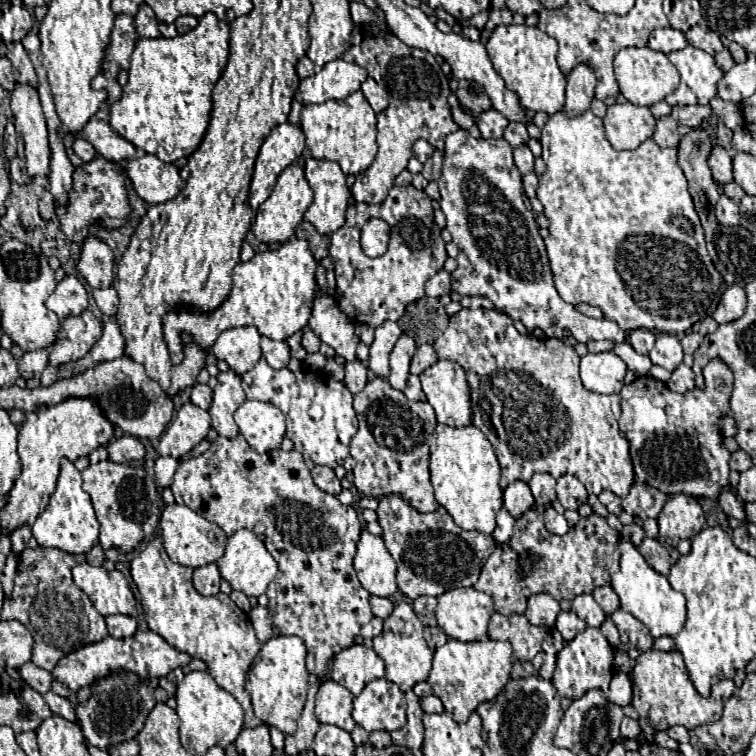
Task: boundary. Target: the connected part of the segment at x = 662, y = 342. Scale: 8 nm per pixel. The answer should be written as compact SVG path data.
M660 334L650 352L652 364L658 364L666 370L674 370L682 362L682 346L674 334Z

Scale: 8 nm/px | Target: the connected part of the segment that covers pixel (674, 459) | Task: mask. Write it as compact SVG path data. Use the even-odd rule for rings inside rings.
M712 360L703 369L703 375L705 378L704 388L702 390L694 388L694 390L688 390L684 394L668 390L668 386L664 382L658 382L650 376L636 378L632 384L624 386L620 392L622 402L626 402L630 398L648 398L650 404L654 406L656 418L652 418L652 420L656 420L656 422L642 422L642 428L626 428L622 434L630 442L630 456L634 462L636 480L650 484L664 494L684 492L684 494L694 496L694 498L716 498L720 494L720 490L728 484L730 452L726 448L722 448L722 434L714 422L716 422L716 418L728 414L728 398L732 392L734 378L732 378L730 368L722 360Z

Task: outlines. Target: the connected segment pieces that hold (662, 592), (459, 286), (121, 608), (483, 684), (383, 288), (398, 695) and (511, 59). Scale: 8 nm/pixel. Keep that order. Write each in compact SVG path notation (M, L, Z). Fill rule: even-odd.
M620 538L616 544L616 552L614 552L614 562L610 566L610 578L612 578L612 588L620 598L620 608L624 608L626 612L632 612L632 616L636 616L654 638L660 636L676 636L684 622L686 622L686 600L680 592L676 592L666 576L658 574L646 560L644 556L638 552L638 548L630 542Z
M456 130L446 136L444 148L444 166L442 178L438 180L438 188L442 194L440 208L446 214L446 228L452 234L452 242L460 248L458 268L452 272L452 288L462 296L486 296L496 304L496 310L508 314L514 320L522 320L522 324L532 332L536 326L546 330L548 326L558 324L560 328L568 328L576 342L590 340L612 340L626 342L626 332L612 320L594 320L574 310L572 304L564 302L552 282L552 272L544 248L544 240L538 234L538 226L534 220L534 210L522 190L520 172L512 158L512 146L504 140L476 140L466 130Z
M88 562L72 568L76 586L88 594L102 616L128 614L136 616L136 600L126 576L118 570L106 570Z
M448 640L444 646L436 648L434 664L428 676L428 684L432 686L434 696L438 696L448 712L452 712L456 722L466 722L478 704L494 700L498 692L510 680L512 670L512 646L508 642L498 640L476 640L476 642L460 642Z
M392 186L380 206L350 206L344 226L330 236L330 256L336 272L338 306L354 324L368 324L372 328L386 320L398 320L408 304L426 298L424 284L444 268L448 258L440 228L434 222L432 200L424 190L416 190L414 186ZM364 208L368 210L368 218L382 218L392 230L388 252L380 258L368 258L362 252L360 228L364 226Z
M372 680L354 698L352 718L366 732L398 730L406 722L406 698L390 680Z
M498 26L488 44L486 44L490 62L500 78L506 82L506 88L516 92L520 106L530 112L546 112L556 114L564 108L564 88L566 76L558 68L556 54L558 44L546 32L528 26Z

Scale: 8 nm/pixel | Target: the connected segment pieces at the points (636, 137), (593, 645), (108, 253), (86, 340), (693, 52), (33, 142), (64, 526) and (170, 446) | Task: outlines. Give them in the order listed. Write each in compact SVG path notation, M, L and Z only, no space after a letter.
M630 102L612 104L604 116L606 138L616 150L634 150L654 134L654 116L650 108L640 108Z
M586 628L580 636L566 642L564 648L560 650L552 684L556 686L560 696L576 700L592 688L600 688L606 692L612 678L612 668L614 668L614 648L608 644L600 628Z
M88 236L78 262L80 274L92 288L108 288L114 280L114 252L100 238Z
M84 310L80 316L68 316L60 326L54 344L50 346L50 364L60 366L76 362L90 352L100 336L102 322L90 310Z
M694 46L668 54L670 62L680 72L680 86L666 98L670 106L676 104L708 104L716 96L716 84L724 72L716 66L714 58Z
M16 84L12 92L12 114L18 136L24 142L24 160L30 176L46 176L50 170L48 130L38 90L30 84Z
M64 458L60 464L60 476L48 506L32 524L32 534L44 548L60 548L70 554L84 554L98 542L98 520L92 510L90 496L82 490L82 476L76 466Z
M184 404L172 424L162 432L158 442L158 454L180 458L188 454L210 430L210 414L194 404Z

